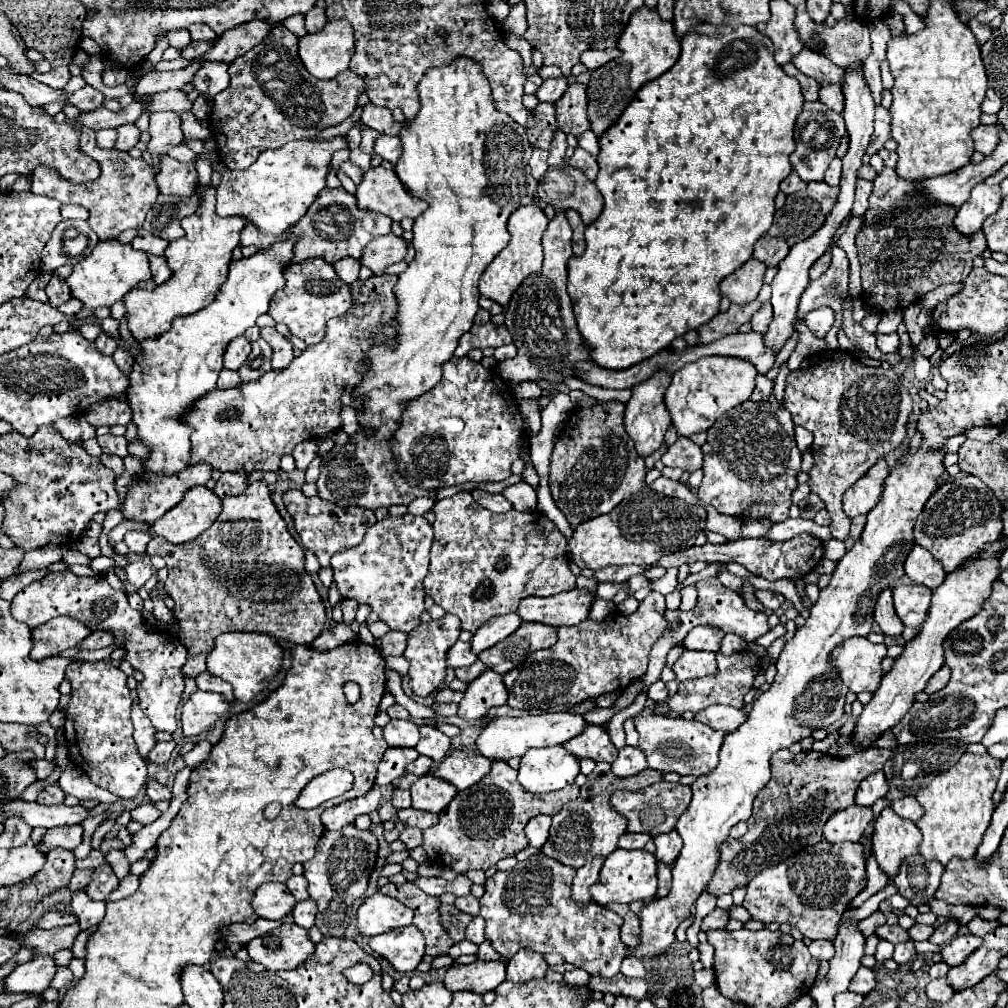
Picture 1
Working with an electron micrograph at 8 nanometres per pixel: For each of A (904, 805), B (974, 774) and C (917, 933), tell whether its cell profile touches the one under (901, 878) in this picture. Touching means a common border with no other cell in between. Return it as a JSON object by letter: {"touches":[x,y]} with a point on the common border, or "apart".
{"A":"apart","B":{"touches":[930,860]},"C":"apart"}

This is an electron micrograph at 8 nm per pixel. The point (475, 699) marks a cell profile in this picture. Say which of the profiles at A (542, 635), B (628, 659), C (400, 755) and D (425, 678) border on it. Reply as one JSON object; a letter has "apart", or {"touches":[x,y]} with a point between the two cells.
{"A":{"touches":[495,671]},"B":{"touches":[505,688]},"C":"apart","D":"apart"}

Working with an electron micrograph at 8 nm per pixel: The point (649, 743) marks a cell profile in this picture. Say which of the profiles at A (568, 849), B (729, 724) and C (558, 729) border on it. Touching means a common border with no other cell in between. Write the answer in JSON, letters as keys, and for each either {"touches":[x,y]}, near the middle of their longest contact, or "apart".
{"A":{"touches":[655,770]},"B":{"touches":[710,726]},"C":"apart"}

